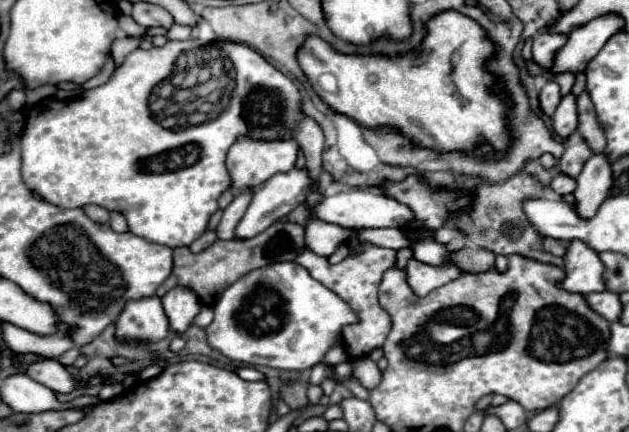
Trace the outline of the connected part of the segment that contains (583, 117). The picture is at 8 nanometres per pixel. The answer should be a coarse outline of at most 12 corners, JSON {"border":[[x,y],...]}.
{"border":[[585,91],[577,97],[579,133],[593,153],[605,147],[605,135]]}

